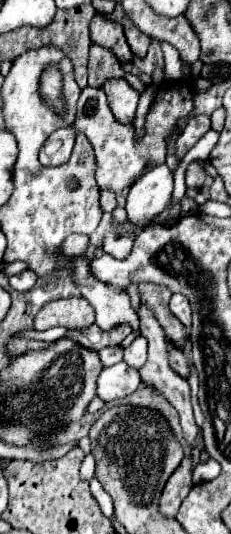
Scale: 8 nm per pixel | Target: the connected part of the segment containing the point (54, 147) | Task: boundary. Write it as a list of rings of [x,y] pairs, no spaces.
[[[182,62],[182,78],[178,82],[170,82],[164,88],[162,98],[158,98],[148,114],[146,114],[146,124],[144,124],[144,136],[136,136],[134,122],[122,124],[114,118],[106,94],[100,88],[86,86],[80,94],[78,100],[78,110],[76,110],[76,120],[68,128],[56,130],[50,140],[42,146],[40,150],[40,162],[44,166],[60,166],[68,162],[72,144],[78,134],[84,134],[96,152],[98,168],[96,168],[96,182],[102,190],[112,190],[120,192],[130,188],[144,172],[148,166],[160,166],[166,162],[166,152],[168,152],[168,140],[172,138],[172,132],[178,128],[180,120],[188,118],[194,110],[194,88],[192,88],[192,64]]]

